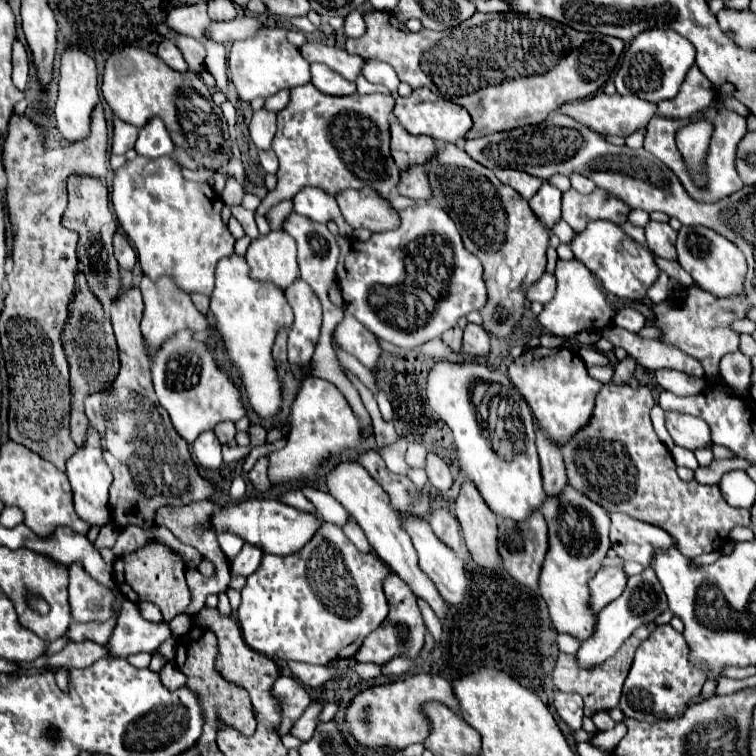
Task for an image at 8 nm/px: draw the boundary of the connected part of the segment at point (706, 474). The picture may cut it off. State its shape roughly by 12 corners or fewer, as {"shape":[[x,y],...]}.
{"shape":[[714,459],[698,467],[694,479],[704,485],[716,485],[732,469],[746,469],[744,461]]}

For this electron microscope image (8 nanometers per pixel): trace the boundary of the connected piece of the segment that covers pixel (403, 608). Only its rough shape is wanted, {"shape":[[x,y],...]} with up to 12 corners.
{"shape":[[388,573],[390,613],[354,657],[386,665],[416,663],[426,625],[412,591]]}

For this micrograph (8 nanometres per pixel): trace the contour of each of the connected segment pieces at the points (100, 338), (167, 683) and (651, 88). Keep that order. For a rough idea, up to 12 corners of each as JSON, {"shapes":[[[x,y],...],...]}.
{"shapes":[[[88,285],[76,301],[64,351],[72,385],[72,441],[84,447],[84,399],[110,385],[118,347]],[[168,662],[159,675],[163,685],[174,691],[186,683],[186,676]],[[646,29],[614,77],[620,95],[672,99],[694,65],[694,45]]]}

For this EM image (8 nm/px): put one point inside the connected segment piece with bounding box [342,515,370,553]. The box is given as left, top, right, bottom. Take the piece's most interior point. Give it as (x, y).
(351, 530)

